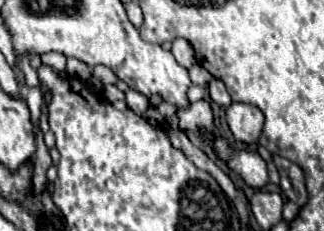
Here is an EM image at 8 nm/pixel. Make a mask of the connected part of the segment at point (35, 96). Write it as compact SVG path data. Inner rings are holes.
M35 85L35 87L29 89L27 105L29 105L29 111L31 111L31 121L35 123L35 129L37 129L39 115L41 115L41 85Z

